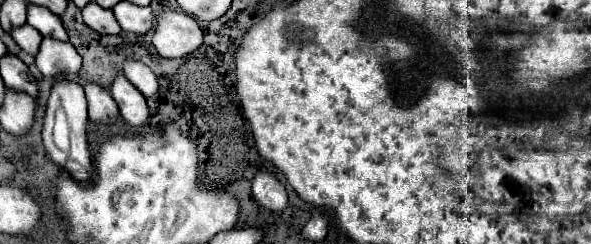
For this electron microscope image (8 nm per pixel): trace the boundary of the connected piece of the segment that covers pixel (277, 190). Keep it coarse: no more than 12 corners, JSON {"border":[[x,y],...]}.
{"border":[[257,171],[253,197],[267,209],[283,209],[287,191],[269,171]]}

